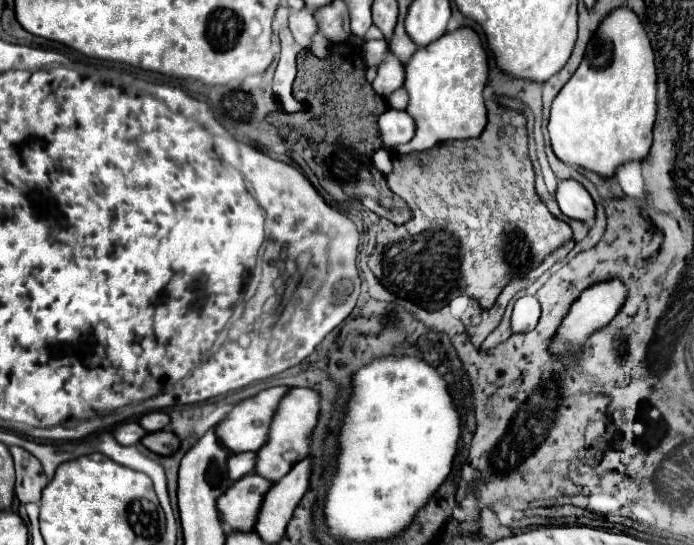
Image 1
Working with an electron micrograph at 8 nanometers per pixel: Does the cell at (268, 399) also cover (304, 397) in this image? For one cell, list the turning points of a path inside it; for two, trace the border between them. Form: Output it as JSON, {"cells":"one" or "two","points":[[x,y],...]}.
{"cells":"two","points":[[256,453],[268,442],[272,417],[275,417],[280,401],[292,390],[292,387]]}

